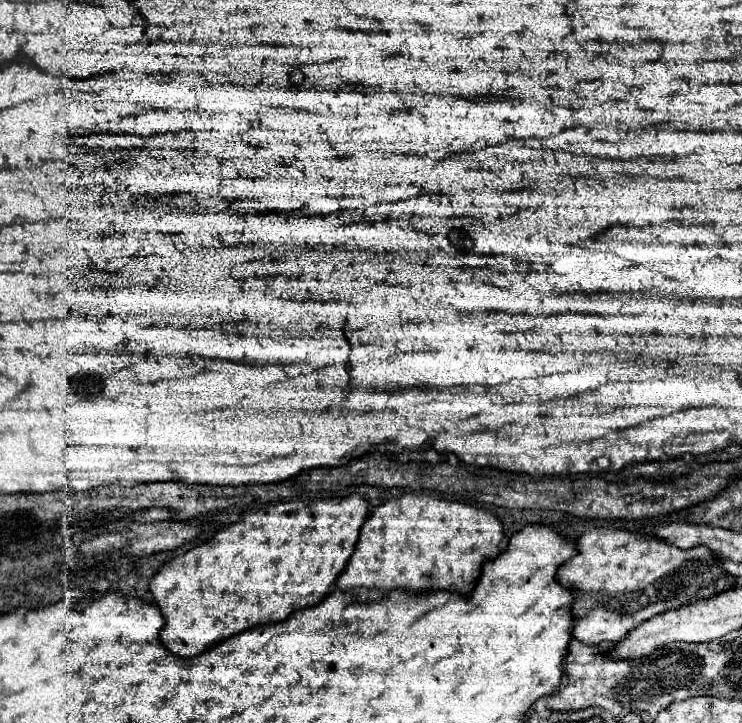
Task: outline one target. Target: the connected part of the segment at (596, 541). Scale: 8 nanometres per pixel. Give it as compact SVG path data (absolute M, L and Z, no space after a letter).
M594 528L584 532L576 544L578 554L560 566L558 582L574 590L576 596L576 602L572 604L572 614L576 618L574 638L582 640L584 644L600 644L606 640L620 642L648 618L700 600L702 590L710 588L716 580L726 576L720 558L708 546L692 546L688 550L682 550L670 542L664 542L658 536L636 530Z

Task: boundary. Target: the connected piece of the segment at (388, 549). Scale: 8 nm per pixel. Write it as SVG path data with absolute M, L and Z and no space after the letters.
M402 494L400 498L390 498L380 504L370 518L364 522L360 530L360 540L352 558L348 560L346 570L338 578L340 590L354 590L354 588L378 588L378 590L392 590L392 588L410 588L414 592L420 590L450 590L450 592L470 592L472 584L480 574L480 566L486 558L496 558L500 552L498 544L504 538L504 528L500 518L486 510L476 508L464 502L450 502L444 498L434 498L426 494Z

